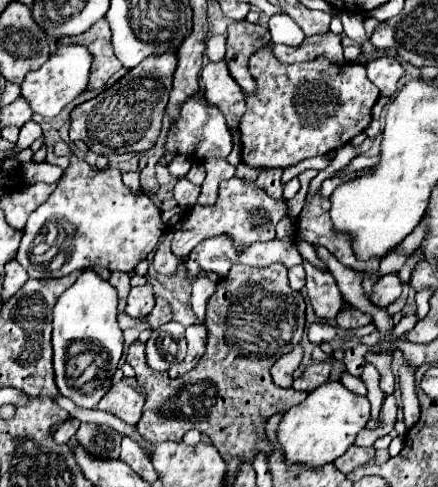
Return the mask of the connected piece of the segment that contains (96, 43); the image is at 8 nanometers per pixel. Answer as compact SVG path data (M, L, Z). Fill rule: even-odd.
M98 20L88 32L84 32L84 34L72 38L72 40L60 40L60 42L64 42L64 44L78 42L78 44L88 44L88 48L92 48L94 68L92 68L88 90L104 86L106 80L122 68L120 60L114 54L112 32L110 32L110 26L108 26L106 20Z

